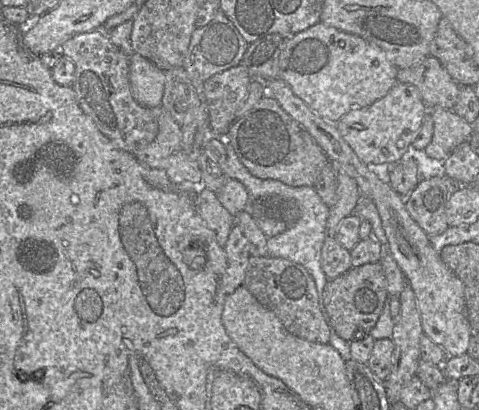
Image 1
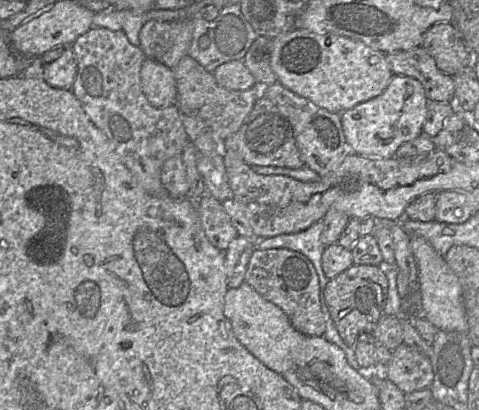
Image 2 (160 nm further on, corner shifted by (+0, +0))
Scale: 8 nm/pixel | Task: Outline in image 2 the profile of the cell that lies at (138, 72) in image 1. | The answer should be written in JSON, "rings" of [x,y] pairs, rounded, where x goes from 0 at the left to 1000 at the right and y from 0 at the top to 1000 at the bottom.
{"rings":[[[303,144],[290,176],[292,210],[307,249],[324,266],[367,256],[367,202],[361,171]]]}

